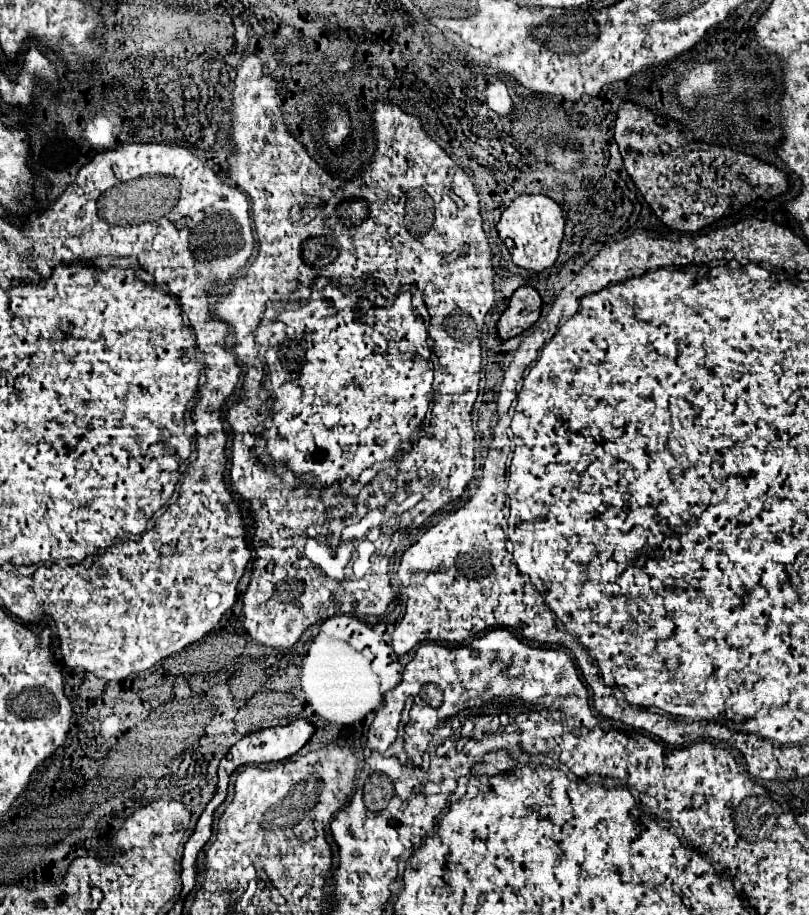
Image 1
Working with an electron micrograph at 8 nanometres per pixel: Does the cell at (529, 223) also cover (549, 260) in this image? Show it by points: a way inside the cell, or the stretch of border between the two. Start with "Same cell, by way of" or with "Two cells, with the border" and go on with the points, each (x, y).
Same cell, by way of (543, 259)

